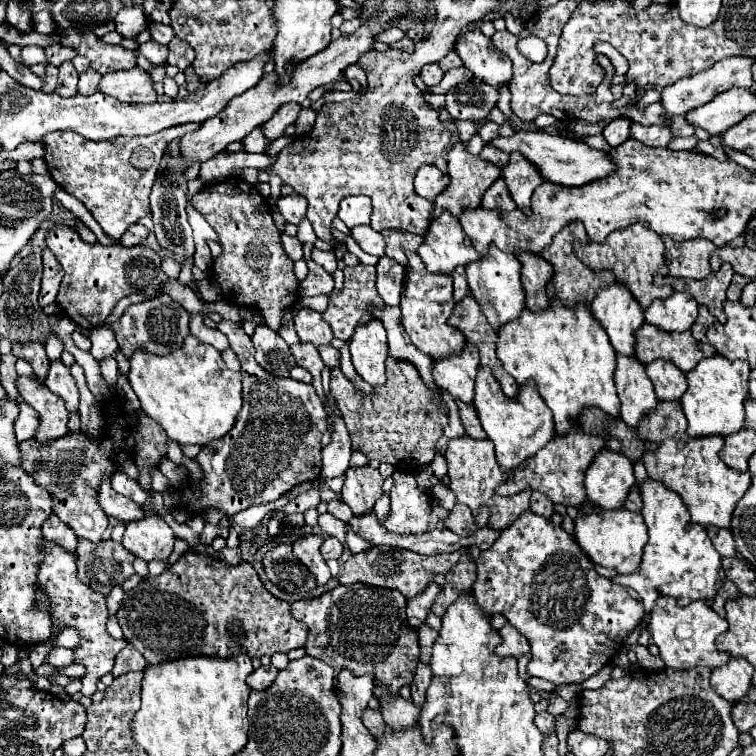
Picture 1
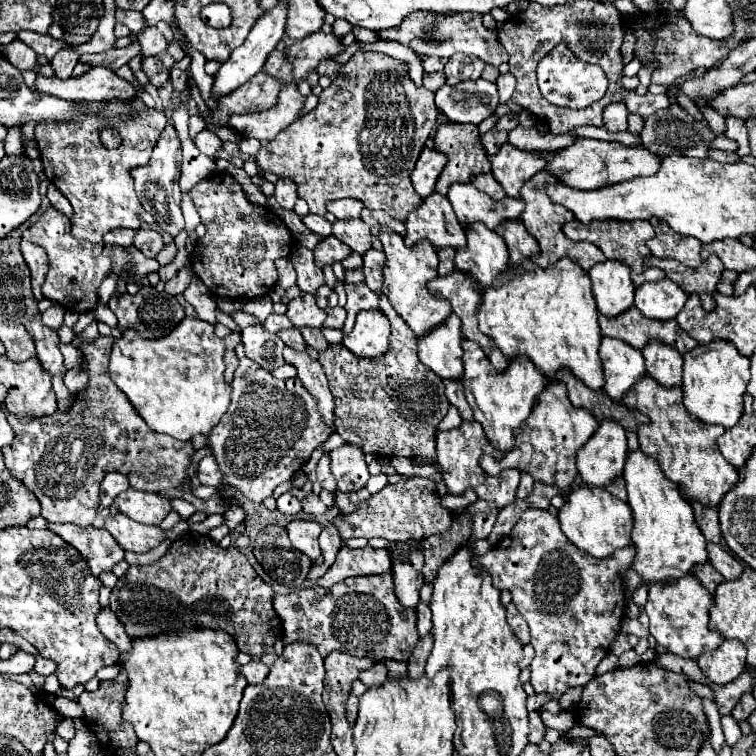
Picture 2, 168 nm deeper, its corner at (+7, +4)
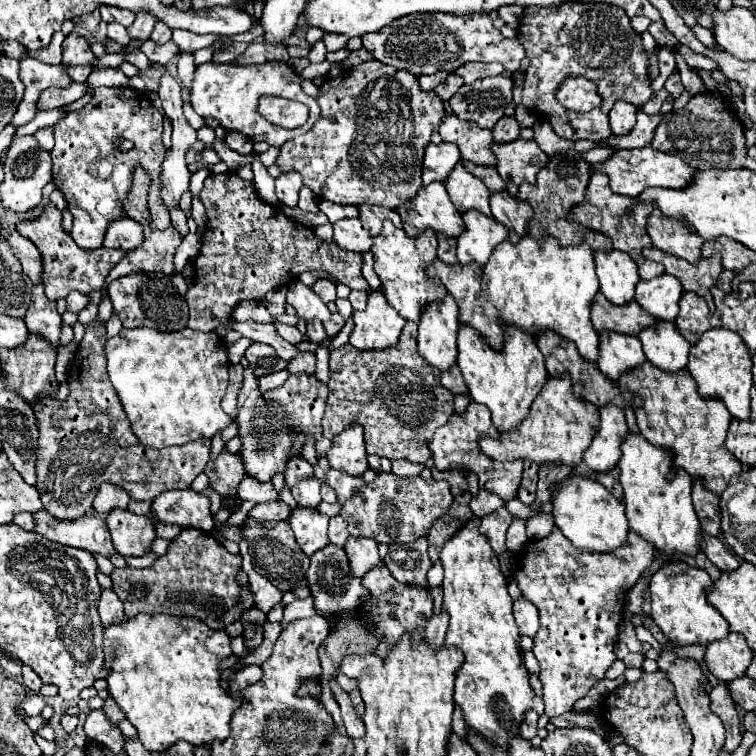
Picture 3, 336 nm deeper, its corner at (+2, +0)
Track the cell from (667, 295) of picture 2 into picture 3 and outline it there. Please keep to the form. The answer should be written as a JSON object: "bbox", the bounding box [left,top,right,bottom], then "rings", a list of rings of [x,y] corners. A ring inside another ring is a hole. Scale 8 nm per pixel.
{"bbox":[636,275,682,321],"rings":[[[662,275],[656,279],[640,279],[636,285],[636,301],[652,317],[674,321],[678,315],[678,301],[682,295],[682,285],[672,275]]]}

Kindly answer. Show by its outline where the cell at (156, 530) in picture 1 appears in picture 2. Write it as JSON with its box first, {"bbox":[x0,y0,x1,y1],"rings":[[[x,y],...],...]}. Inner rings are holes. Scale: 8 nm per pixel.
{"bbox":[105,513,167,553],"rings":[[[123,513],[109,515],[105,519],[105,529],[115,537],[115,541],[125,551],[135,553],[147,553],[153,547],[157,547],[163,539],[167,539],[167,533],[157,525],[141,525]]]}

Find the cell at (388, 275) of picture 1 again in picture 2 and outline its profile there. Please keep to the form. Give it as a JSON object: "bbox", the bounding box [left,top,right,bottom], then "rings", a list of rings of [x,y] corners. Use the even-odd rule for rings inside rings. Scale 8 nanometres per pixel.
{"bbox":[363,249,385,293],"rings":[[[369,249],[363,255],[363,273],[365,273],[365,283],[371,291],[379,293],[383,285],[383,265],[385,265],[385,253],[377,249]]]}

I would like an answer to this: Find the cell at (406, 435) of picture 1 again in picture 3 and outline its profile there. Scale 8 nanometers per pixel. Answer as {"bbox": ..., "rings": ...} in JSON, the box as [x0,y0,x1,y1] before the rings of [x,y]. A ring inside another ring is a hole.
{"bbox":[322,321,468,463],"rings":[[[408,321],[406,327],[402,329],[398,345],[390,349],[360,351],[360,349],[354,349],[350,343],[346,343],[344,347],[330,351],[330,383],[328,383],[330,393],[328,393],[326,411],[322,419],[322,433],[324,437],[332,439],[334,435],[348,429],[352,423],[358,423],[364,427],[364,439],[366,439],[368,453],[386,457],[390,461],[406,459],[410,463],[424,463],[432,457],[428,449],[428,441],[432,439],[438,425],[444,425],[450,413],[454,413],[454,395],[448,389],[454,395],[468,393],[458,365],[452,365],[446,373],[442,373],[442,383],[440,383],[440,371],[434,369],[432,365],[426,365],[426,361],[422,361],[422,357],[418,355],[416,323]]]}

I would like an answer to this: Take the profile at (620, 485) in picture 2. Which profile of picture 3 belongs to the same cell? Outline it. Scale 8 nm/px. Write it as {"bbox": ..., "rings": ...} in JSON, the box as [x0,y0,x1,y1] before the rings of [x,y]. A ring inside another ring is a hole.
{"bbox":[598,469,622,499],"rings":[[[610,469],[608,473],[598,473],[598,481],[616,497],[616,499],[622,499],[622,487],[620,487],[620,481],[618,481],[618,469]]]}

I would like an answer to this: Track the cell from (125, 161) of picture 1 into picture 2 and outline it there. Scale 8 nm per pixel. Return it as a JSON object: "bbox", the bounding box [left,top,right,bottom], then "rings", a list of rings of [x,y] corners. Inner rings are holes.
{"bbox":[35,101,167,243],"rings":[[[139,101],[133,103],[139,111],[139,119],[117,121],[111,125],[111,129],[115,129],[121,135],[121,145],[115,149],[107,149],[101,143],[99,133],[109,125],[93,125],[93,115],[87,115],[81,123],[75,125],[39,123],[35,127],[35,141],[41,153],[43,173],[73,205],[75,213],[71,217],[71,235],[77,239],[101,243],[103,235],[111,229],[139,229],[141,223],[155,223],[137,199],[131,169],[147,165],[157,137],[167,125],[167,117],[163,111],[147,111],[147,107]]]}

